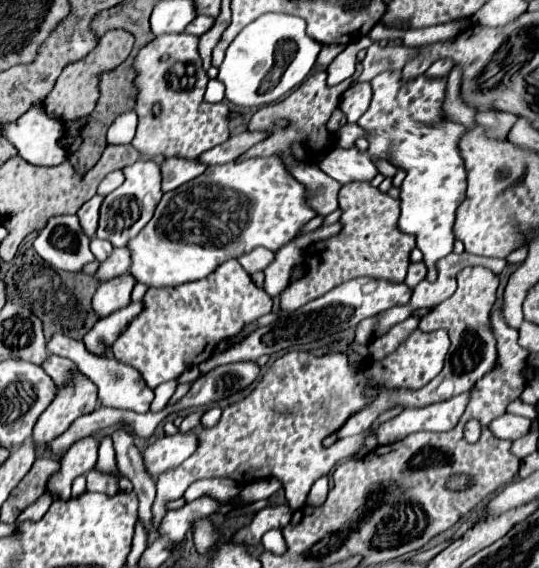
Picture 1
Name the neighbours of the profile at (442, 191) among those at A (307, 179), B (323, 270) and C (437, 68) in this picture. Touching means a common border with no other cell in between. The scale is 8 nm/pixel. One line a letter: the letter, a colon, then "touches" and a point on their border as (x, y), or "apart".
A: touches (327, 174)
B: touches (400, 228)
C: touches (433, 78)

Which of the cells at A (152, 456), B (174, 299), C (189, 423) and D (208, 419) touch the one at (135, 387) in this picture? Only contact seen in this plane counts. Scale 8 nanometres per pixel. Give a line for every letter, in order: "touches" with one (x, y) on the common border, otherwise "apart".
A: apart
B: touches (133, 368)
C: apart
D: apart

